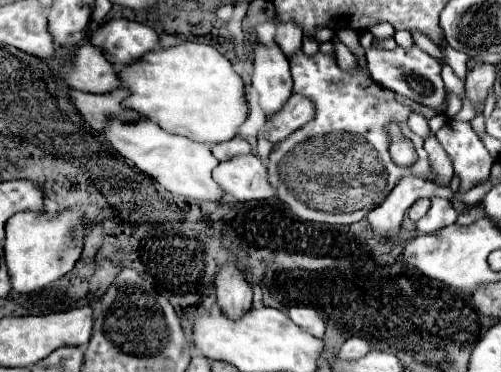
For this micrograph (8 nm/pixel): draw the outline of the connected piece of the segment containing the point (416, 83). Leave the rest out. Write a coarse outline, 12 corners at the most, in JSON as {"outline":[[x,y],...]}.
{"outline":[[417,45],[371,47],[367,69],[375,83],[425,107],[443,103],[441,63]]}

